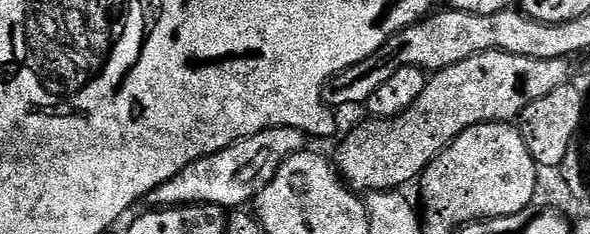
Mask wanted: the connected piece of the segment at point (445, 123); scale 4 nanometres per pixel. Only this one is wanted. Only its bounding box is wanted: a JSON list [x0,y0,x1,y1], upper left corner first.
[336,51,571,193]

